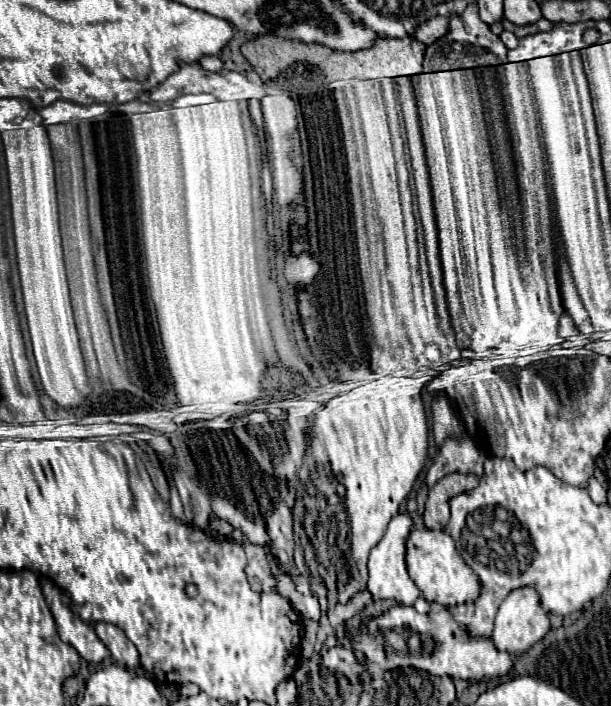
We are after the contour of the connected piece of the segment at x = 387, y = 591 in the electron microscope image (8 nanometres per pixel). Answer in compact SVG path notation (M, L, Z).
M400 513L396 517L392 517L392 521L388 523L388 529L382 537L382 541L372 549L370 559L368 559L368 591L372 593L372 599L392 599L400 605L414 605L414 601L420 597L418 587L414 585L414 581L410 579L408 571L406 571L406 563L404 563L404 555L406 555L406 535L412 531L412 519L408 513Z

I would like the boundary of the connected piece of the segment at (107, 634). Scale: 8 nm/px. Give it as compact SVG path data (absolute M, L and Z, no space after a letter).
M94 623L94 629L96 629L96 635L100 637L100 641L110 649L112 657L128 667L128 669L136 669L140 665L140 659L138 659L138 651L134 647L134 643L124 635L122 629L118 629L116 625L110 625L110 623Z

